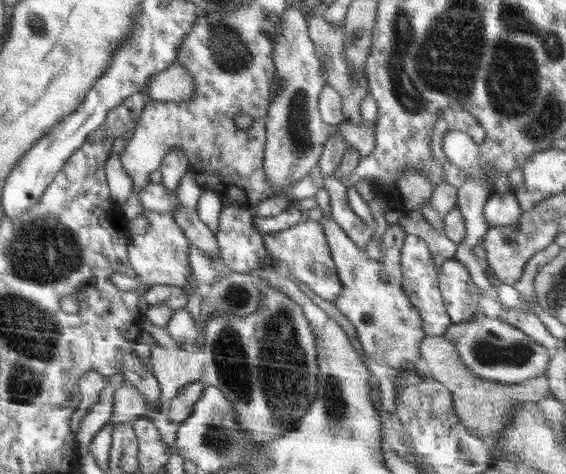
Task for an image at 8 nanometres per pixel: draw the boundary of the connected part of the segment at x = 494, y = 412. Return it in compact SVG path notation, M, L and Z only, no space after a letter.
M444 336L423 337L419 342L419 354L424 371L449 390L457 417L477 437L487 439L494 436L510 423L515 406L523 402L539 402L550 393L546 374L513 385L501 385L483 380L464 365L454 344Z

